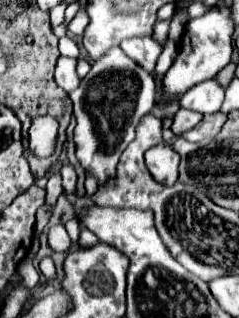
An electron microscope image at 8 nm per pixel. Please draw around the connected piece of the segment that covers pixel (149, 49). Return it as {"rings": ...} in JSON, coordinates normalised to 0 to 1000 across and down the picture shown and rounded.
{"rings":[[[636,110],[611,116],[544,116],[502,142],[536,179],[586,198],[603,217],[644,223],[661,173],[678,167],[678,135],[661,135]]]}

